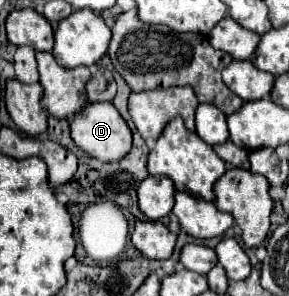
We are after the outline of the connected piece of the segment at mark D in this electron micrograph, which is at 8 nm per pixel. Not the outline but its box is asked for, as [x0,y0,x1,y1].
[70,102,132,162]

